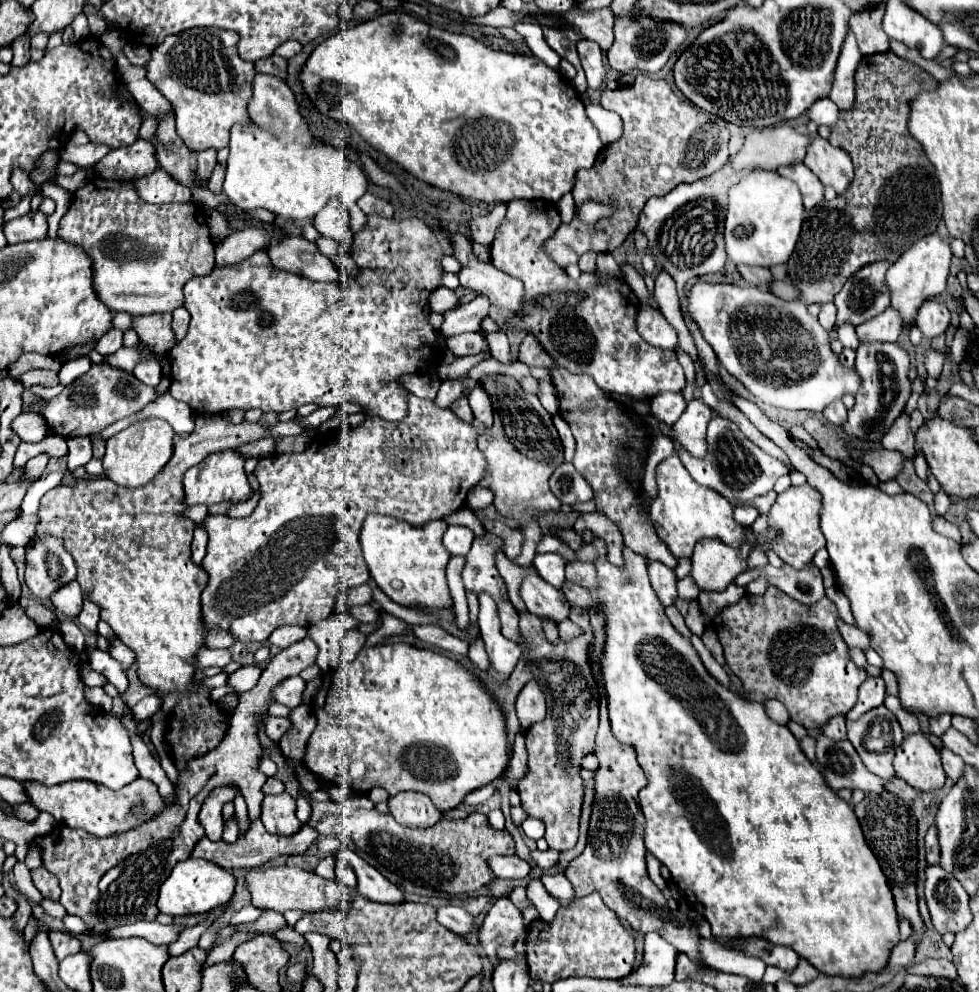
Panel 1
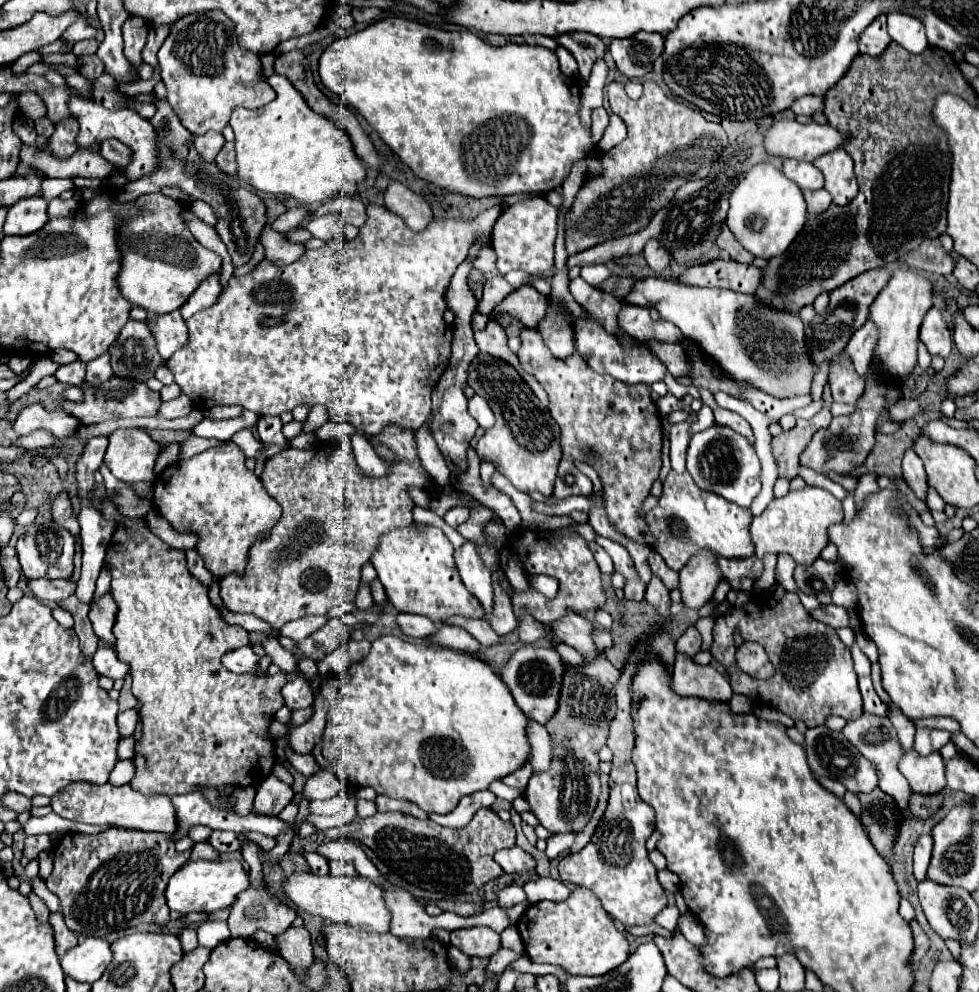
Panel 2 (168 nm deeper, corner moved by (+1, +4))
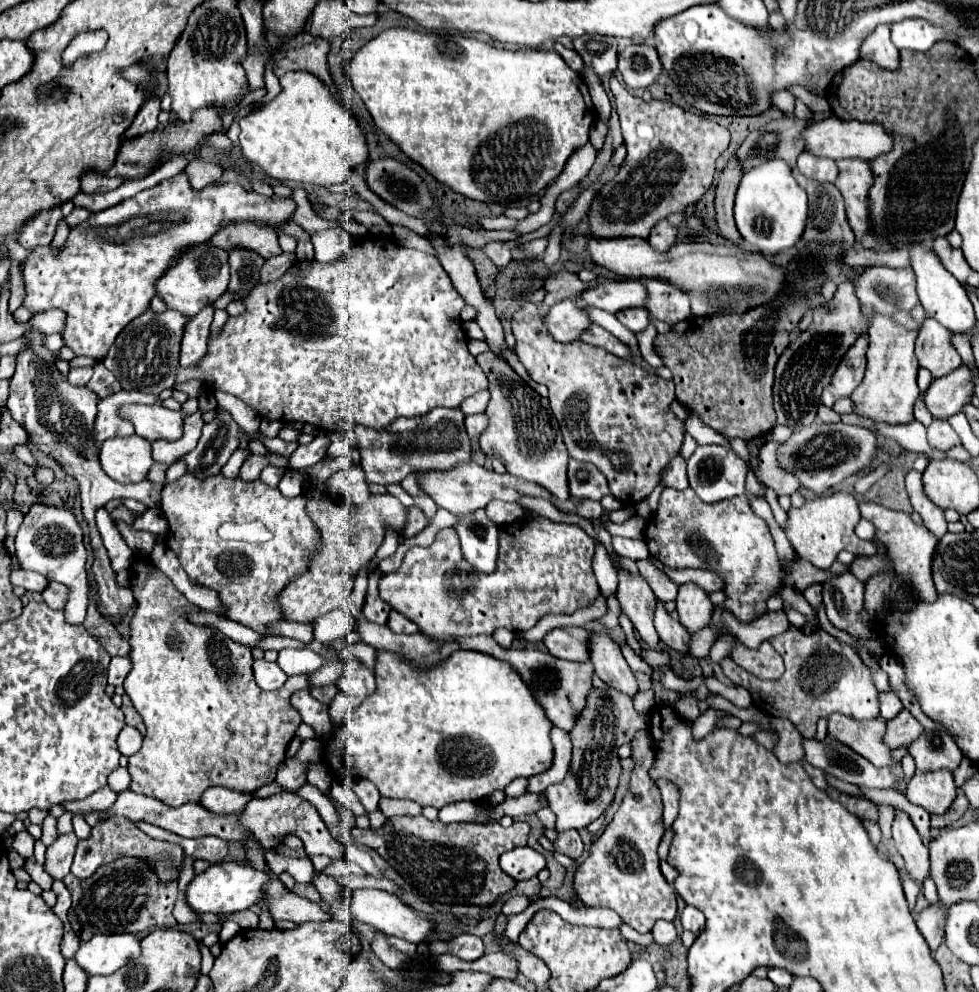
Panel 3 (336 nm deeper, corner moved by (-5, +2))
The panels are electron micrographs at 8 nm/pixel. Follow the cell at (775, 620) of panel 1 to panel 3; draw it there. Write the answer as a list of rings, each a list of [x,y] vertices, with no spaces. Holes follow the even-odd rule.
[[[792,626],[788,632],[770,638],[770,644],[778,650],[786,664],[786,672],[780,680],[764,682],[736,666],[728,656],[720,664],[724,674],[736,686],[744,686],[752,694],[752,700],[758,708],[776,708],[776,716],[790,720],[804,738],[814,738],[816,722],[834,712],[854,720],[880,718],[878,690],[872,682],[870,670],[862,664],[854,650],[840,650],[840,640],[824,630],[816,630],[812,636],[806,636],[800,628]]]

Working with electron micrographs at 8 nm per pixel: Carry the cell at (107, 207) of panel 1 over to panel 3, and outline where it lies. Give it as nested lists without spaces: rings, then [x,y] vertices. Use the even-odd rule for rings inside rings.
[[[200,244],[200,246],[188,248],[178,258],[178,264],[174,264],[174,268],[170,268],[170,272],[166,272],[162,280],[158,280],[158,294],[164,298],[168,308],[178,310],[188,318],[192,318],[204,306],[216,302],[226,292],[228,282],[230,282],[228,252],[222,252],[222,248],[212,248],[210,244]]]

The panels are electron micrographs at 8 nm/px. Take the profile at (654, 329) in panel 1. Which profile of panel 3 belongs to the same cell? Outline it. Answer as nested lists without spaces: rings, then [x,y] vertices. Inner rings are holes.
[[[624,308],[616,314],[616,318],[632,332],[642,332],[642,328],[650,324],[650,314],[646,308]]]

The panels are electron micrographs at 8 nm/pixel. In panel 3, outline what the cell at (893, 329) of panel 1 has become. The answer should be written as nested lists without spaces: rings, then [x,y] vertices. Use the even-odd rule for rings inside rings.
[[[858,336],[858,340],[848,348],[836,372],[832,374],[830,386],[826,386],[822,392],[820,400],[824,402],[824,406],[830,408],[838,398],[850,396],[854,388],[862,382],[866,372],[866,348],[868,348],[868,340],[864,336]]]

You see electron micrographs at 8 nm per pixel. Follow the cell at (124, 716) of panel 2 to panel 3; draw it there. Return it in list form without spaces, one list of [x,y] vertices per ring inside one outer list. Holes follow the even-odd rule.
[[[124,726],[122,732],[118,734],[118,750],[120,750],[120,754],[132,756],[132,754],[136,754],[140,750],[140,746],[142,746],[142,734],[132,726]]]

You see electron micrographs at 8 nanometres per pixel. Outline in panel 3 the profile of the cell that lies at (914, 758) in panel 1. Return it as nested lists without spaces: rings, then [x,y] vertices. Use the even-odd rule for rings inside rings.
[[[916,772],[914,778],[908,784],[908,792],[906,798],[916,804],[922,806],[928,814],[944,814],[950,804],[956,798],[956,786],[954,786],[954,778],[950,772]]]

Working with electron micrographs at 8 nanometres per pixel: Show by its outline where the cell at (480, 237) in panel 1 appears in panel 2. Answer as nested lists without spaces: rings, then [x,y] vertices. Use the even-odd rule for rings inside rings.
[[[368,204],[366,208],[366,224],[360,228],[358,236],[354,240],[332,240],[320,250],[306,250],[306,254],[288,264],[288,266],[276,266],[270,260],[262,260],[250,274],[248,278],[232,276],[228,282],[228,288],[224,288],[218,296],[218,300],[200,312],[196,312],[190,320],[186,320],[188,326],[188,342],[172,354],[168,360],[170,370],[174,374],[176,384],[182,388],[182,394],[186,394],[196,408],[212,408],[212,406],[230,406],[230,404],[240,404],[246,410],[256,412],[258,416],[280,416],[286,410],[292,410],[294,406],[300,404],[322,404],[330,412],[332,422],[352,422],[356,428],[364,430],[366,434],[378,434],[386,424],[398,424],[404,428],[418,430],[426,416],[430,414],[430,394],[438,382],[438,378],[444,374],[448,360],[450,360],[450,342],[452,342],[452,326],[450,326],[450,338],[448,338],[448,324],[442,318],[442,312],[446,310],[444,302],[444,292],[450,284],[452,274],[456,268],[468,258],[470,248],[478,238],[488,238],[492,232],[492,226],[496,218],[500,216],[502,206],[492,206],[478,214],[472,220],[440,220],[432,218],[426,230],[414,232],[406,226],[406,222],[386,210],[384,206],[378,204]]]

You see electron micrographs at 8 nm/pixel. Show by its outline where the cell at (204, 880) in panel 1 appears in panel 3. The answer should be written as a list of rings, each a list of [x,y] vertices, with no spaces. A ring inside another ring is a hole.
[[[220,862],[212,864],[206,872],[198,874],[188,890],[186,890],[186,902],[200,914],[214,912],[214,914],[232,914],[240,910],[248,910],[254,904],[258,904],[264,896],[264,886],[268,884],[270,876],[266,872],[250,868],[250,864],[236,864],[236,862]]]

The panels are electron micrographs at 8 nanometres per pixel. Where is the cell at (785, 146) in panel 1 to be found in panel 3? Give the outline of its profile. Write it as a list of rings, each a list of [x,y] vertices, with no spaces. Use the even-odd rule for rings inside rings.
[[[836,116],[824,120],[824,122],[814,122],[810,124],[804,132],[802,138],[806,142],[806,150],[814,152],[816,156],[826,156],[832,160],[838,158],[862,158],[862,160],[874,160],[880,154],[888,154],[894,148],[894,136],[882,126],[874,122],[856,122],[856,120],[840,120]]]

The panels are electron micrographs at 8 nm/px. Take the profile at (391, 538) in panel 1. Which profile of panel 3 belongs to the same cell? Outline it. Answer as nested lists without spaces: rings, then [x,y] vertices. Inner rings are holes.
[[[522,518],[512,524],[500,526],[500,550],[496,570],[492,574],[478,574],[464,560],[458,534],[452,528],[444,528],[436,534],[436,540],[428,548],[410,548],[404,556],[402,566],[392,574],[382,576],[380,598],[388,602],[394,610],[402,612],[402,616],[410,618],[418,626],[418,630],[432,640],[494,634],[496,628],[524,632],[530,630],[548,612],[572,614],[578,608],[586,608],[594,602],[594,598],[600,594],[592,572],[594,546],[594,540],[576,524],[558,524],[548,518]]]

